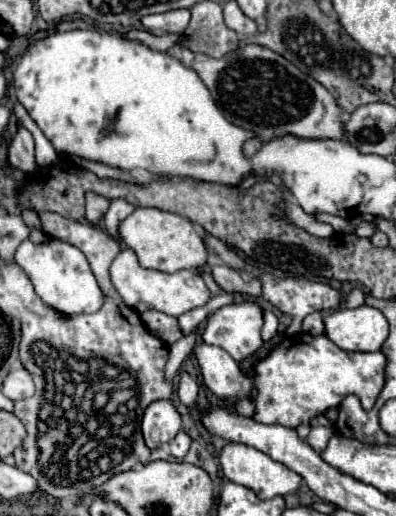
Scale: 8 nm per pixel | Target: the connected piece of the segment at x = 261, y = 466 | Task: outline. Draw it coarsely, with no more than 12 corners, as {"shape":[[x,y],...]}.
{"shape":[[228,442],[218,462],[228,480],[262,500],[296,492],[302,478],[264,452]]}

